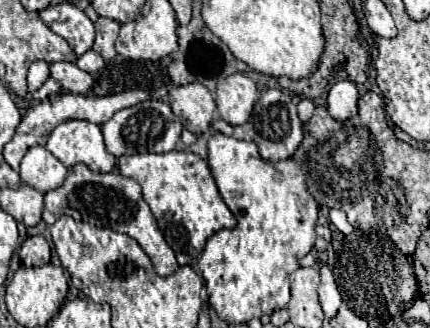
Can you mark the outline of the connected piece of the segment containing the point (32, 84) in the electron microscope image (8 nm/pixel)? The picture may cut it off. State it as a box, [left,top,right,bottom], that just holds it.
[27,61,50,93]

